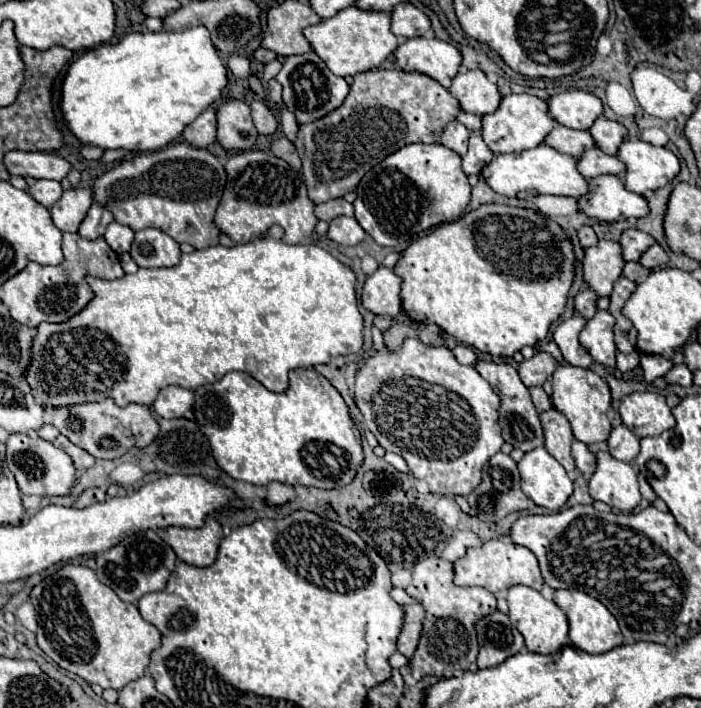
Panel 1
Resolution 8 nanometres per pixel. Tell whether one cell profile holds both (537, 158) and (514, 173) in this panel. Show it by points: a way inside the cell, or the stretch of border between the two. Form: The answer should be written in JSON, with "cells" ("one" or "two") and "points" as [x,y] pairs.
{"cells":"one","points":[[527,171]]}

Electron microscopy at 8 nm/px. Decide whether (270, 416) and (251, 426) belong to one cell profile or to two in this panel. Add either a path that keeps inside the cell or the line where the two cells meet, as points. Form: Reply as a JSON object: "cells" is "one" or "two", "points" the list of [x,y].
{"cells":"one","points":[[258,416]]}

